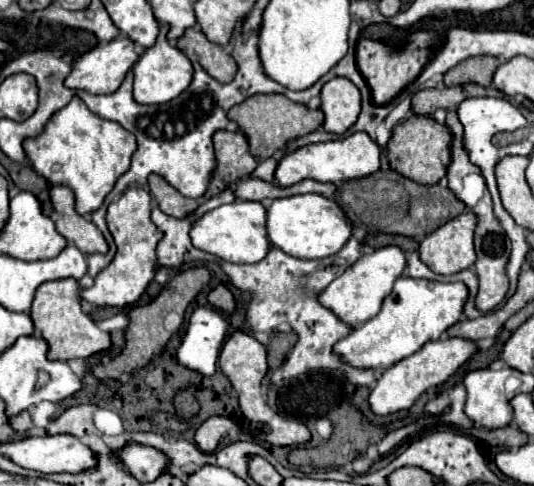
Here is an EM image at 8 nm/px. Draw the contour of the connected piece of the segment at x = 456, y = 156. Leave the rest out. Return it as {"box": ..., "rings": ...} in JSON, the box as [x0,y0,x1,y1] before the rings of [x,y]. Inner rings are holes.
{"box":[445,110,479,192],"rings":[[[449,110],[445,122],[453,134],[453,148],[451,148],[453,156],[451,156],[451,164],[447,168],[447,180],[449,180],[449,188],[453,192],[461,192],[461,178],[469,172],[479,172],[479,166],[475,166],[469,160],[469,152],[463,146],[463,124],[457,118],[457,110]]]}

